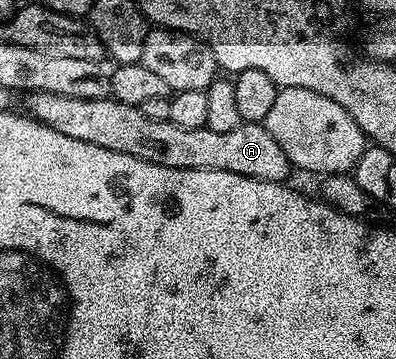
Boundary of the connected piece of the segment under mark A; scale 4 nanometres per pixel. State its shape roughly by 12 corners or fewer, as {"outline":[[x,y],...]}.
{"outline":[[24,94],[62,136],[187,170],[284,182],[263,124],[234,132],[150,120],[110,96]]}

